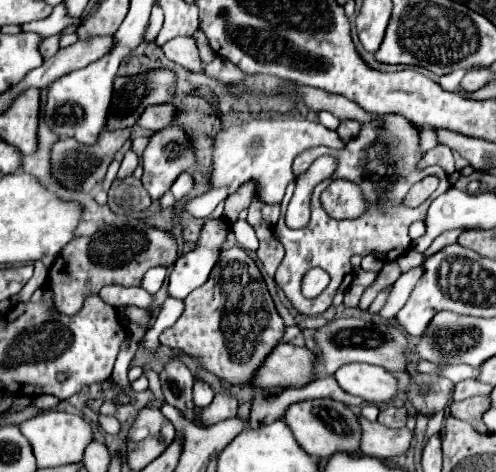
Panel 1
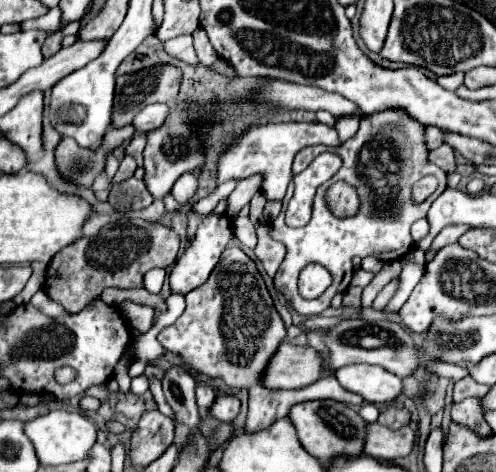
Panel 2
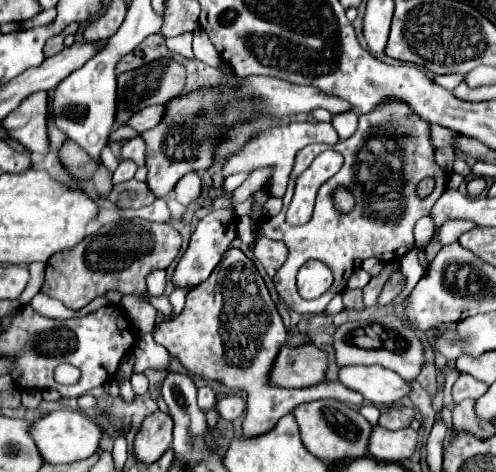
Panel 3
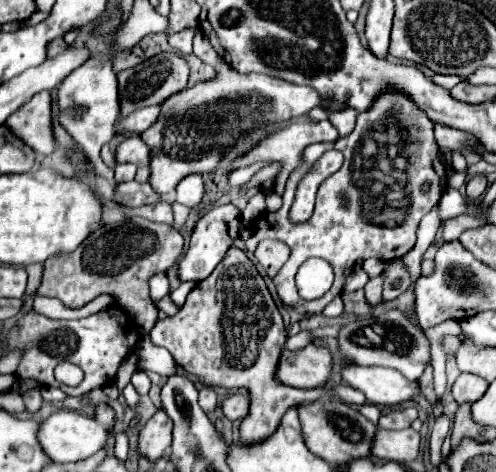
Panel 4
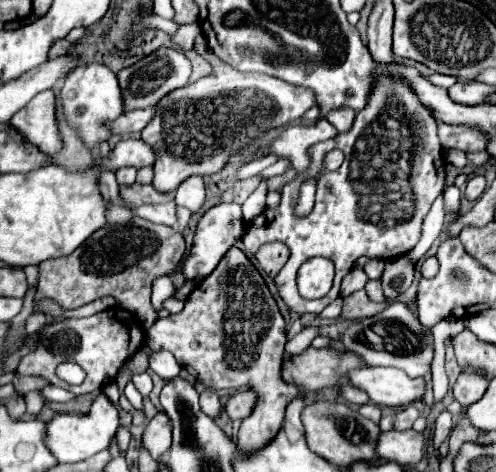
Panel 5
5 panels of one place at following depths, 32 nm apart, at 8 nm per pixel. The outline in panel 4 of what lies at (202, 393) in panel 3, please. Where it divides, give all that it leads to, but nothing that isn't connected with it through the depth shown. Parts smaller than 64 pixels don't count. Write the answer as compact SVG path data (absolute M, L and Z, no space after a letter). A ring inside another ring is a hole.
M204 386L200 390L200 398L198 398L198 404L204 412L212 412L218 408L218 398L216 398L216 392L210 388L210 386Z

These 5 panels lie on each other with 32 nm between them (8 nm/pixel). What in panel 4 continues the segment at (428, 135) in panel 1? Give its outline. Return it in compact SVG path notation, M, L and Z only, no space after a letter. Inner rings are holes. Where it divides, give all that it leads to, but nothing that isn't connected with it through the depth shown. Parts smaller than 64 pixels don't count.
M434 124L434 136L436 136L440 150L442 148L462 150L468 140L470 140L470 144L476 142L476 138L472 138L472 134L466 134L462 130L454 130L454 128L448 128L448 126L442 126L442 124Z

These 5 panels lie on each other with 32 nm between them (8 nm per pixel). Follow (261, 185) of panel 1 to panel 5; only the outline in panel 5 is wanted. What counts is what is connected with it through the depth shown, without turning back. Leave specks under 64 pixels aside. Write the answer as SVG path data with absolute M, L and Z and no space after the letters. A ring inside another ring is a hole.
M318 120L316 124L292 124L280 136L276 136L268 146L260 148L260 156L276 154L278 158L288 158L290 168L296 172L308 166L308 148L316 142L330 140L338 130L328 120Z

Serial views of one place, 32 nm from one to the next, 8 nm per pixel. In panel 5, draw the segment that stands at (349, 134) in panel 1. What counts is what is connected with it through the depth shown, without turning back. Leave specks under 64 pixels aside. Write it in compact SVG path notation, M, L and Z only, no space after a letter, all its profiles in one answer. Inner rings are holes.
M332 110L328 112L326 120L338 130L338 132L348 132L348 128L352 128L352 120L356 118L356 112L354 110Z

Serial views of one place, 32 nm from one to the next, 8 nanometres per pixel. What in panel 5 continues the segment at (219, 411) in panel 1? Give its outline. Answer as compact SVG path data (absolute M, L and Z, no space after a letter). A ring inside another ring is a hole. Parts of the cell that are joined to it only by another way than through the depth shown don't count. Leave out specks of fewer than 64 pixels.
M244 390L228 398L228 402L224 404L224 412L230 416L230 420L244 420L250 416L254 402L256 402L256 394L252 390Z

